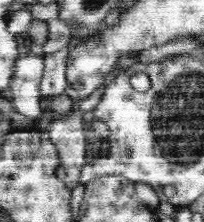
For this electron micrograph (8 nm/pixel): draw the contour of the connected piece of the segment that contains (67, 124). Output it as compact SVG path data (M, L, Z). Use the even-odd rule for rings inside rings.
M103 84L99 85L98 89L90 94L87 103L78 104L68 115L56 116L48 125L47 133L55 143L59 160L66 171L64 180L67 181L67 189L75 189L76 185L79 185L81 167L87 163L87 141L83 133L87 126L83 123L83 111L95 109L104 89Z

